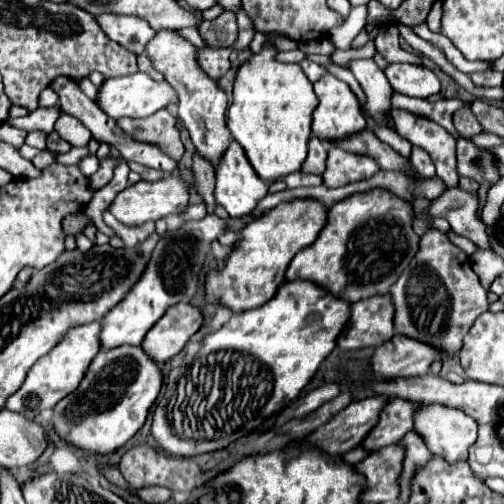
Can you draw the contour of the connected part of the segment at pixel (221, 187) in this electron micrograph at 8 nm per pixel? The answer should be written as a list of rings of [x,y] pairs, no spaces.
[[[233,140],[227,148],[227,154],[223,156],[223,162],[215,170],[215,178],[217,204],[221,204],[231,218],[249,216],[257,208],[259,200],[269,192],[267,184],[255,178],[255,170],[247,166],[243,150],[239,150],[239,144]]]

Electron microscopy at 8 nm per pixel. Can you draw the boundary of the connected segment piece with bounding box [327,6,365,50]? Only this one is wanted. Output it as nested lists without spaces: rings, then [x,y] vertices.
[[[357,6],[351,10],[351,20],[331,28],[327,38],[337,50],[347,50],[353,44],[355,36],[363,30],[363,26],[365,26],[365,6]]]

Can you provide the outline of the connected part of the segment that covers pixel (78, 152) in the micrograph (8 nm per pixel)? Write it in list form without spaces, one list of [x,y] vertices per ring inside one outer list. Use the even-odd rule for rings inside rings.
[[[71,148],[67,154],[61,154],[61,162],[63,164],[79,164],[89,154],[91,152],[87,148]]]

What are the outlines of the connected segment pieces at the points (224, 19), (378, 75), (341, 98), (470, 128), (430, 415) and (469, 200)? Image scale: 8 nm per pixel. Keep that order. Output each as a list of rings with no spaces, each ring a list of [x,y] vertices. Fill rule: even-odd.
[[[223,12],[215,20],[203,20],[199,24],[199,34],[211,48],[229,48],[237,40],[237,22],[233,12]]]
[[[373,58],[369,60],[351,60],[349,70],[359,80],[363,92],[367,94],[367,112],[385,126],[385,116],[391,110],[389,98],[391,98],[391,84],[387,82],[387,76],[377,66]]]
[[[323,74],[313,86],[319,104],[313,110],[311,128],[321,142],[341,140],[367,126],[359,100],[343,80],[333,74]]]
[[[459,108],[453,112],[453,124],[457,128],[457,132],[463,136],[463,138],[471,138],[475,134],[481,134],[483,128],[481,124],[477,122],[475,114],[471,112],[471,108]]]
[[[419,404],[419,408],[415,410],[413,430],[423,438],[423,442],[433,454],[443,454],[447,462],[467,460],[467,450],[477,440],[477,422],[463,410],[449,408],[443,404]]]
[[[458,185],[449,188],[439,200],[433,200],[429,206],[429,214],[433,218],[445,218],[455,234],[469,238],[481,250],[489,250],[491,242],[487,236],[487,226],[477,216],[477,210],[479,194],[465,192]]]

